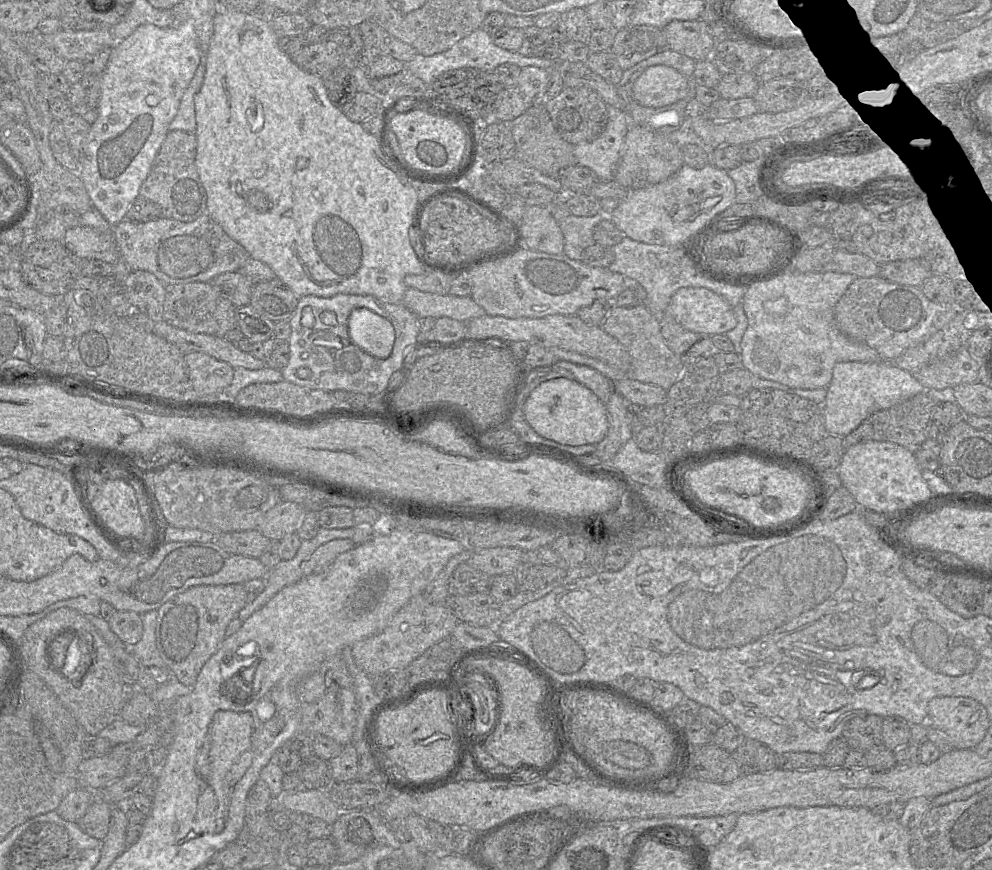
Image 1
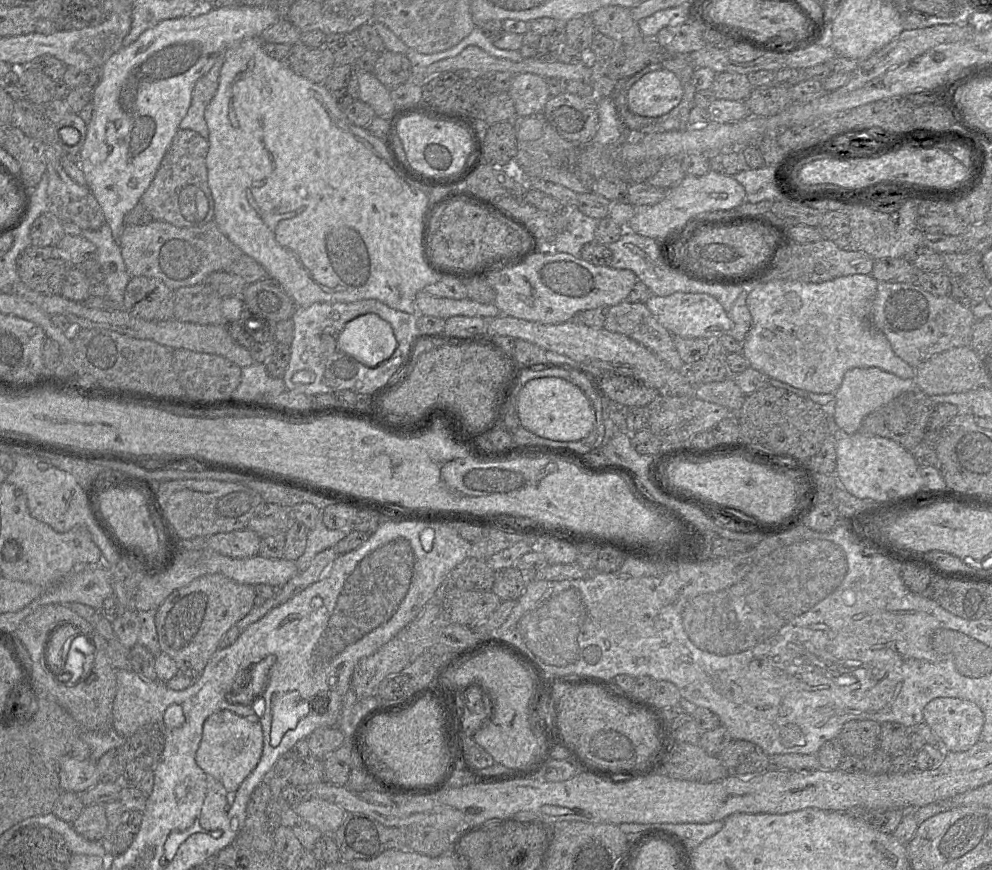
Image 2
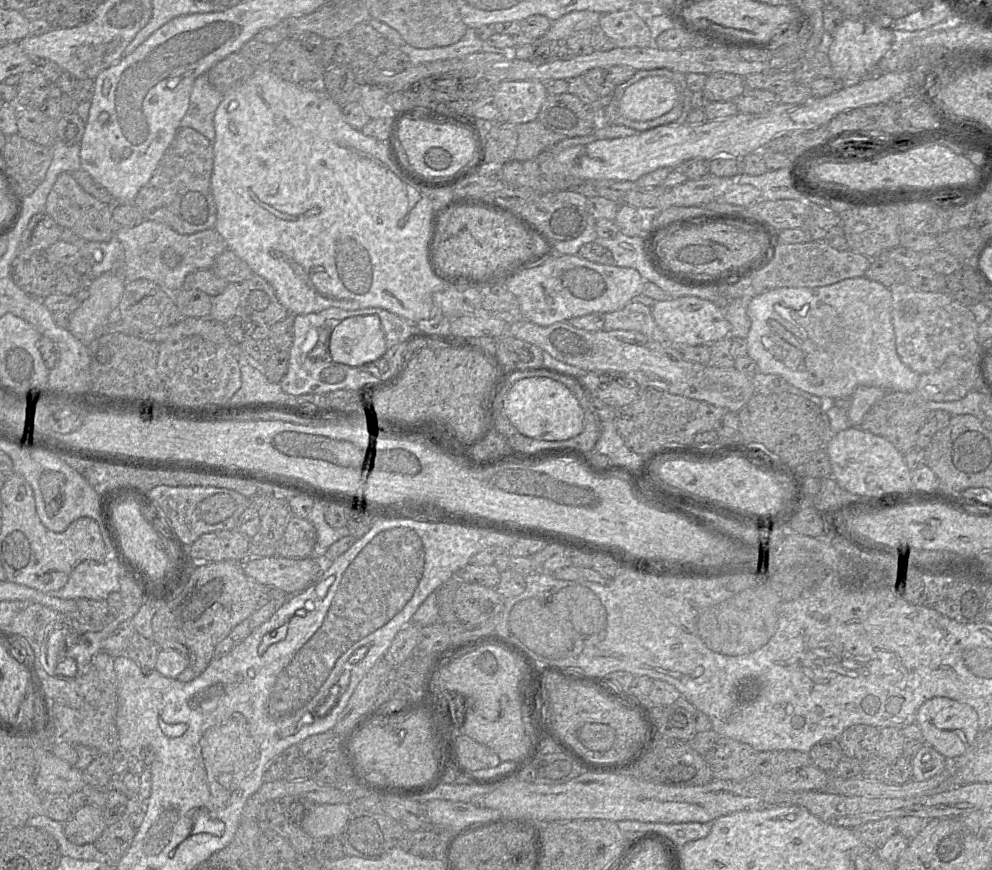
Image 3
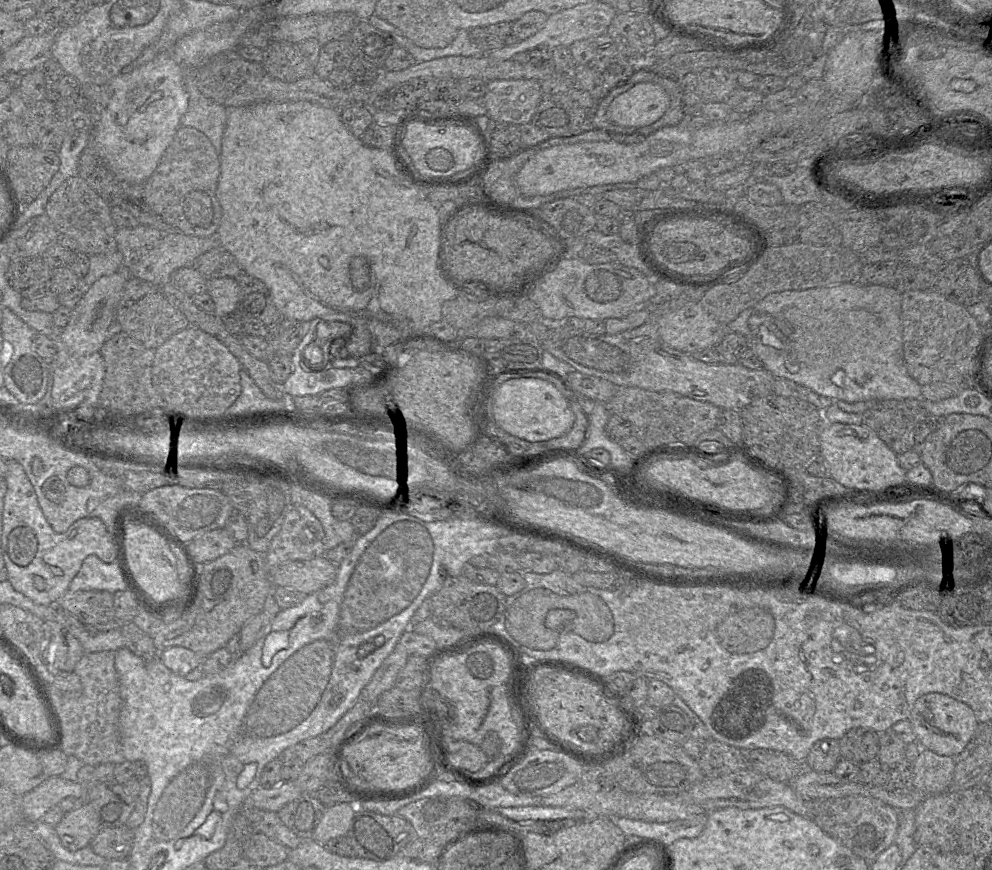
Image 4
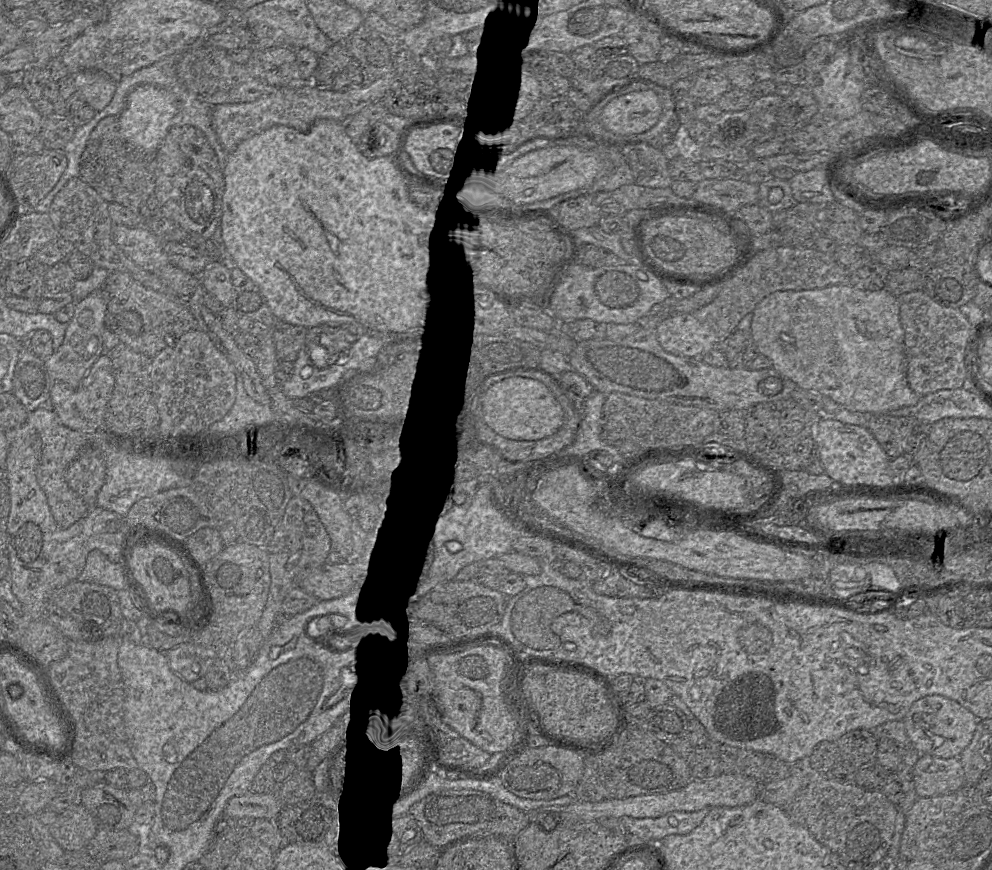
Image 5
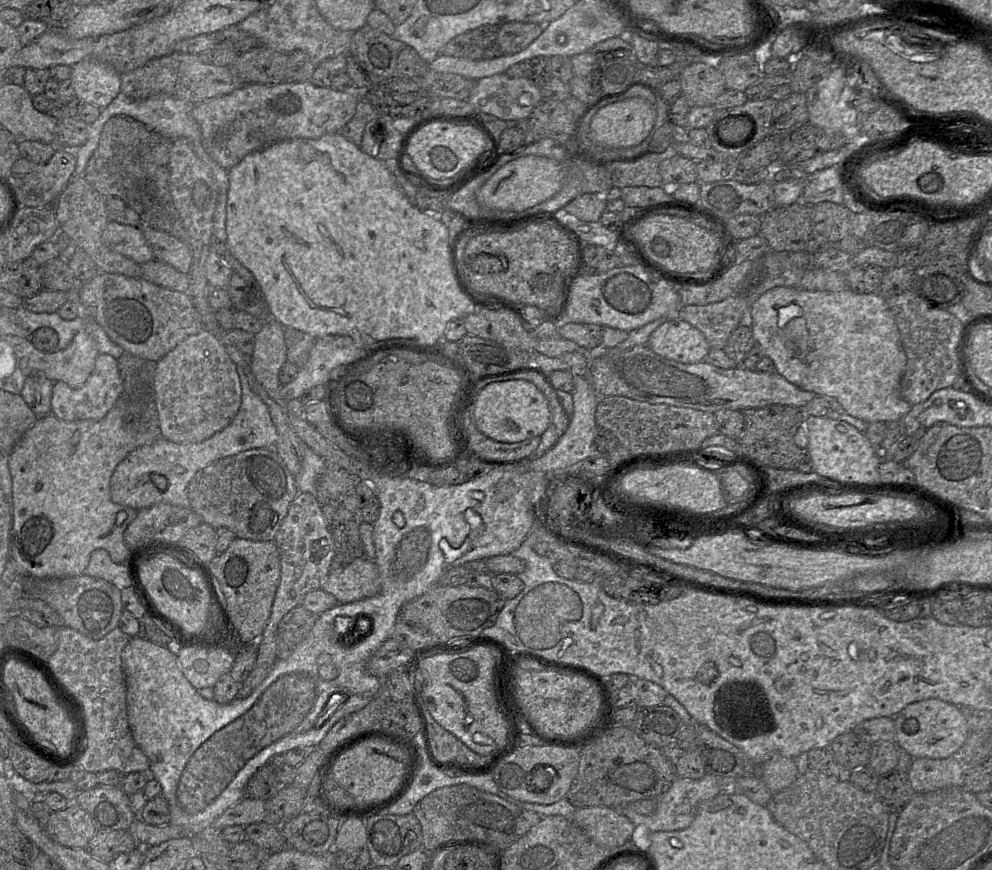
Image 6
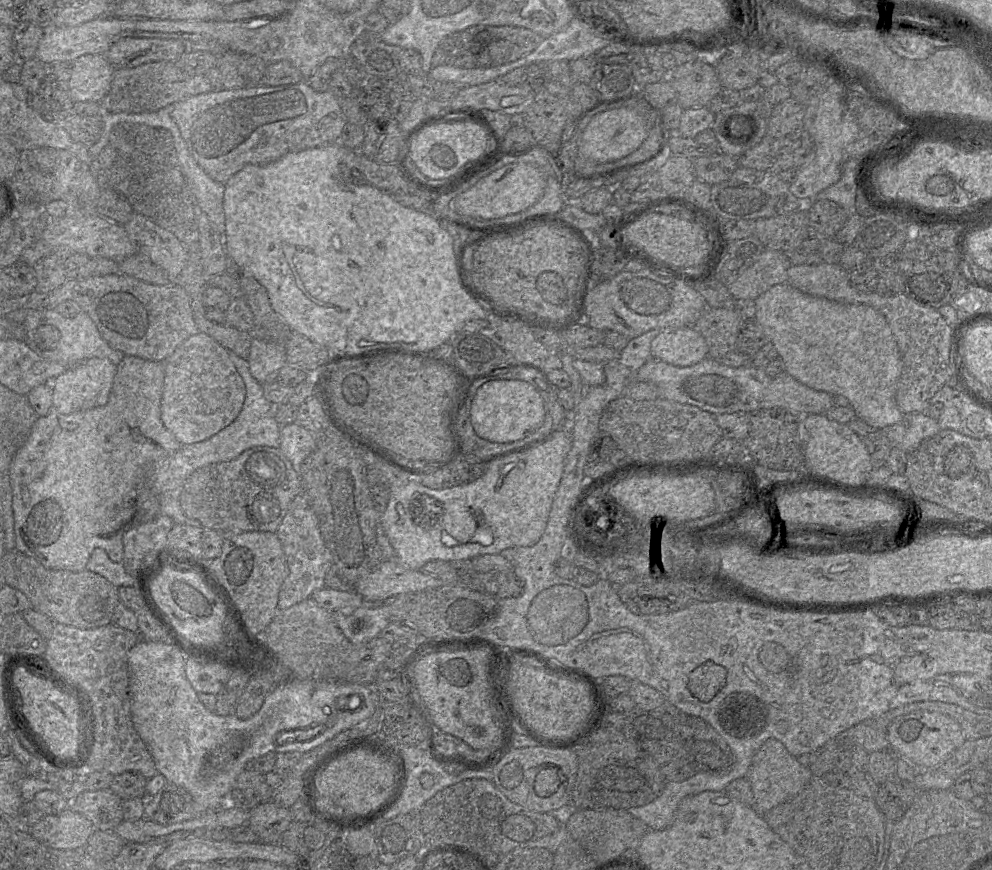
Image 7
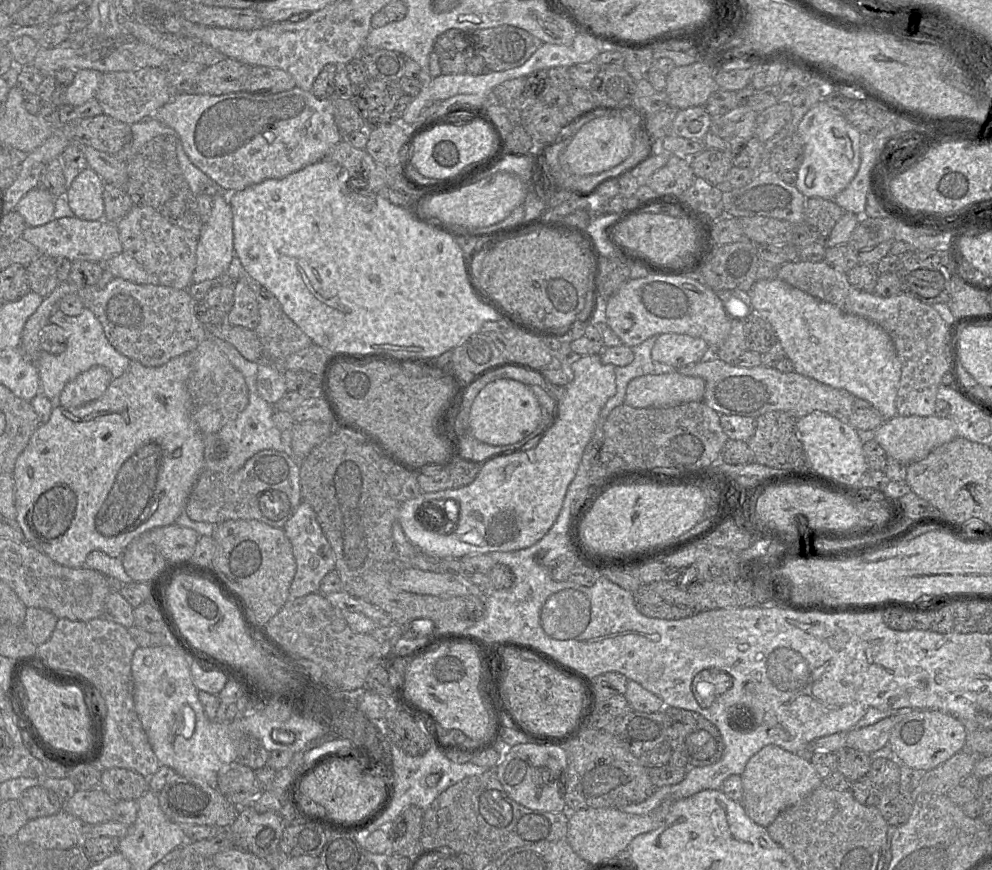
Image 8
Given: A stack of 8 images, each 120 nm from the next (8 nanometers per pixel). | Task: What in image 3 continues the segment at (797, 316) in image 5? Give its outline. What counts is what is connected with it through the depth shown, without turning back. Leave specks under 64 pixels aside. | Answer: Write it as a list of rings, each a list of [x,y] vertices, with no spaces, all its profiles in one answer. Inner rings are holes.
[[[865,276],[844,279],[837,283],[820,287],[781,287],[769,290],[753,297],[748,305],[747,314],[751,320],[751,327],[746,337],[747,355],[757,365],[757,372],[775,374],[783,377],[790,385],[810,394],[837,399],[851,397],[858,386],[875,386],[888,391],[916,390],[920,374],[909,368],[896,351],[895,333],[892,324],[892,294],[889,287],[870,280]]]

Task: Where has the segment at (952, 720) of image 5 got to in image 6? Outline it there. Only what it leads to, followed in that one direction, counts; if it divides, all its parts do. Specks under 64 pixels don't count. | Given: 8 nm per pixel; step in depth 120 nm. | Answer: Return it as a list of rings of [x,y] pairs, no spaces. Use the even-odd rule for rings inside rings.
[[[938,698],[908,704],[894,717],[895,743],[913,758],[944,759],[958,756],[970,729],[962,708]]]

